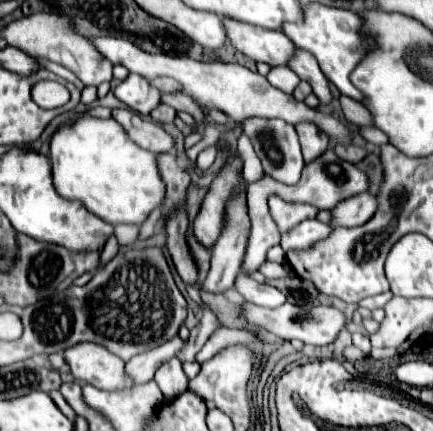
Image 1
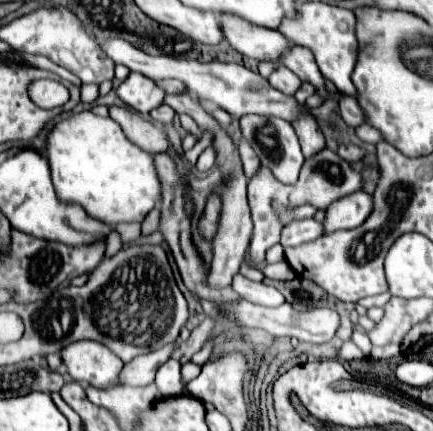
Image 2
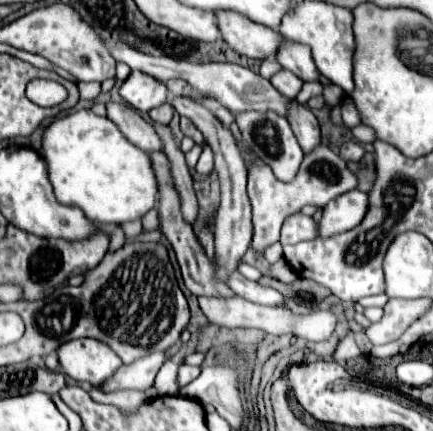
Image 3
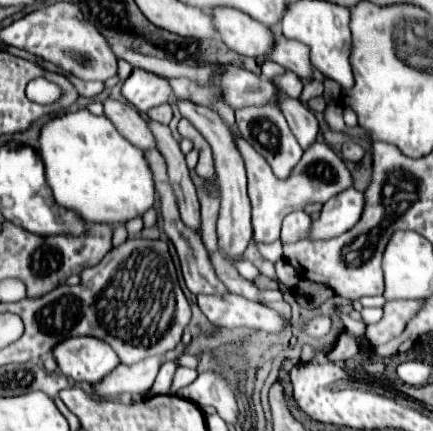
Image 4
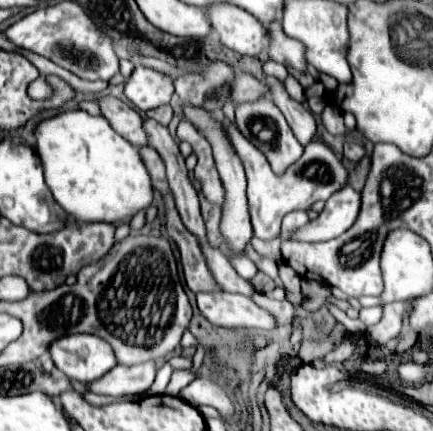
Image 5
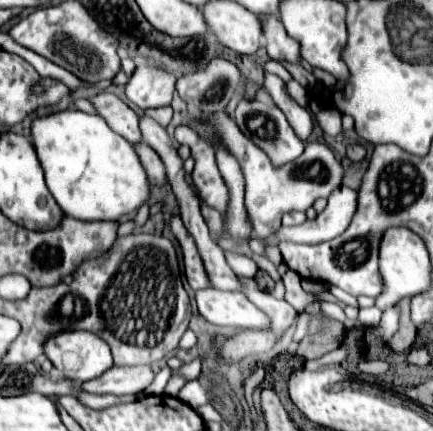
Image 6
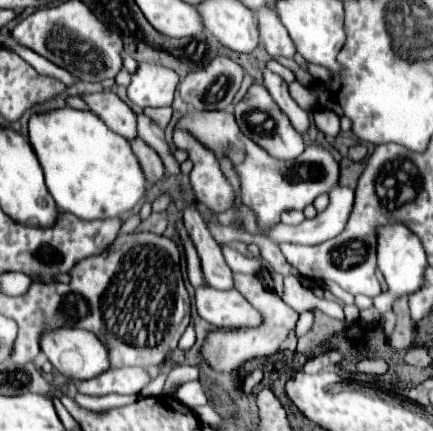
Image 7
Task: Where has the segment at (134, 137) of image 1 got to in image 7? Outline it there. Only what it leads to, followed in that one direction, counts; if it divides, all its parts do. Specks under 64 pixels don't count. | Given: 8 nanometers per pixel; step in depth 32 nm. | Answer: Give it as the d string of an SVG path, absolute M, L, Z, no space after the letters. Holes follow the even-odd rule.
M110 90L82 96L90 112L94 112L104 124L124 136L126 140L136 138L136 114Z

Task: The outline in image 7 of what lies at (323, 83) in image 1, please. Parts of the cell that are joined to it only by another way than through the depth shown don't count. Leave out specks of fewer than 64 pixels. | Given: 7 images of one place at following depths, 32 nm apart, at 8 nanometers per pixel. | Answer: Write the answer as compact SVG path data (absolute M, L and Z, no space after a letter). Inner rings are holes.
M260 8L260 12L256 12L256 22L260 28L260 40L272 58L274 56L292 58L296 54L294 42L290 40L290 36L288 36L284 24L280 22L276 10Z

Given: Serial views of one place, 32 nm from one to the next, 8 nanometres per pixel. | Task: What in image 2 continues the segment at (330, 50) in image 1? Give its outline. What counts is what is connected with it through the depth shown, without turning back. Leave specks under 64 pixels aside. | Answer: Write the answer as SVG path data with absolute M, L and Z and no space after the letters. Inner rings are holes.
M308 2L298 6L296 18L282 20L280 32L292 42L300 46L308 46L316 58L316 64L322 72L324 78L328 78L342 94L356 96L356 88L350 80L352 68L356 64L358 56L358 40L354 34L354 12L346 8L332 8L330 4L320 4L320 2Z

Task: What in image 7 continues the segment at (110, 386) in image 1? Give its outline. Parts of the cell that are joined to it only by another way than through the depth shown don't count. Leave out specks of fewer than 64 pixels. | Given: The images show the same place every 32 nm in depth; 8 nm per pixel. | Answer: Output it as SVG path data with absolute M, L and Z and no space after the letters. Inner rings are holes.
M56 328L56 330L44 330L40 336L40 348L52 362L52 366L70 380L90 380L100 376L110 368L108 364L108 350L106 346L88 330L80 328Z

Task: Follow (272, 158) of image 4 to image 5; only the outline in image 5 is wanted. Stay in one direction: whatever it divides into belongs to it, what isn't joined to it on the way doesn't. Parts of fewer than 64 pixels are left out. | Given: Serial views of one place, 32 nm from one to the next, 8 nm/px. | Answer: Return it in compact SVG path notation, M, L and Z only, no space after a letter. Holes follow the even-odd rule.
M264 96L264 100L256 100L256 104L238 104L236 106L236 126L238 130L258 148L266 154L272 170L276 174L284 172L290 164L294 164L302 156L302 144L292 134L284 114L276 108L270 96Z

